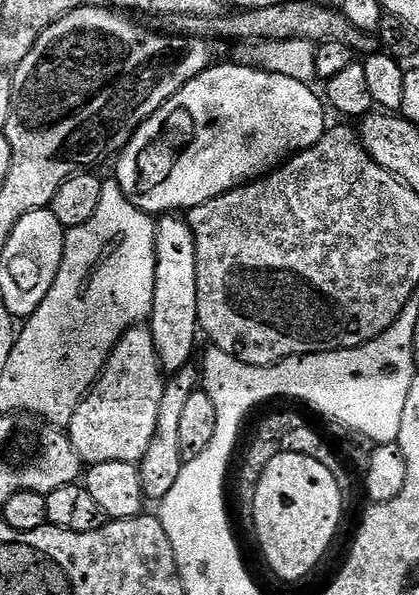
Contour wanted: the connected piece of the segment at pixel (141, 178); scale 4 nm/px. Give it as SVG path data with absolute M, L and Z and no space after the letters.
M215 63L208 67L204 73L198 73L192 81L185 83L185 87L178 89L153 116L145 119L145 123L141 123L138 129L131 134L129 143L118 154L117 160L114 162L116 165L113 177L114 180L119 182L121 191L125 191L127 198L138 209L152 215L171 215L176 211L186 211L197 207L209 199L217 199L217 195L225 195L229 190L235 189L239 185L247 185L250 181L258 181L259 178L267 176L268 173L278 169L283 162L288 161L296 153L313 147L313 143L317 143L327 132L329 128L329 122L327 122L328 110L325 108L324 98L320 94L318 97L311 90L312 86L308 82L289 79L285 75L277 75L276 73L266 73L265 70L252 67L247 63L234 64L218 65L218 63Z

